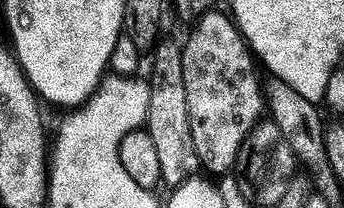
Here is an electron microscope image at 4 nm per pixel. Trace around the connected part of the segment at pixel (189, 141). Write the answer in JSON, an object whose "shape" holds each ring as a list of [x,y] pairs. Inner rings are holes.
{"shape":[[[161,40],[155,48],[154,65],[152,67],[152,79],[149,80],[150,95],[148,119],[145,123],[147,133],[155,144],[156,156],[160,159],[160,175],[162,185],[167,190],[178,189],[182,184],[188,183],[194,177],[203,172],[200,163],[200,155],[196,155],[196,145],[192,138],[191,116],[188,115],[188,95],[184,84],[183,46],[178,42]]]}

